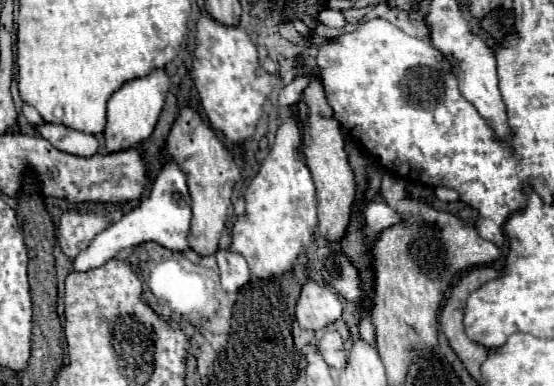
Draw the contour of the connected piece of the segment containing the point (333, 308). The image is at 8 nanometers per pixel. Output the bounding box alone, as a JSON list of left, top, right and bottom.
[297,280,341,332]

